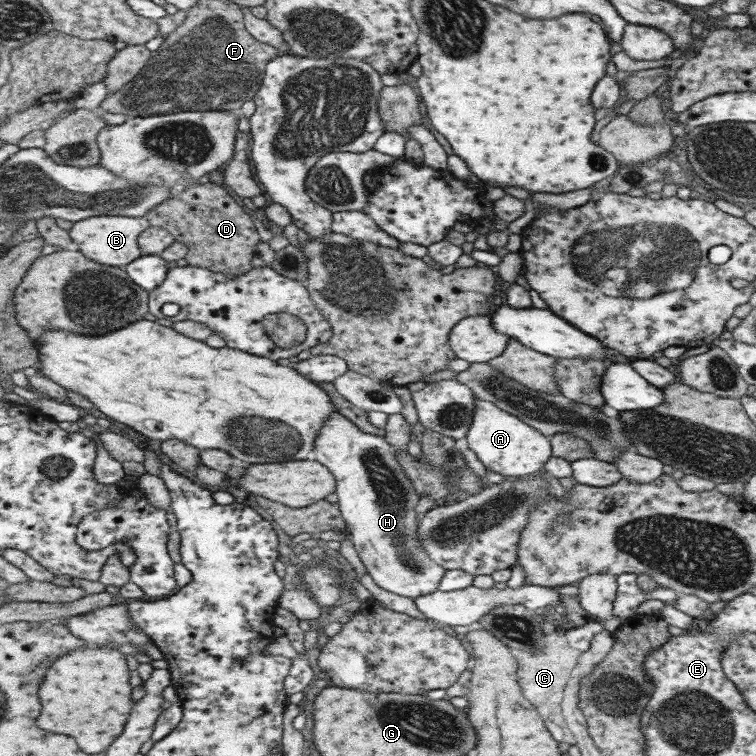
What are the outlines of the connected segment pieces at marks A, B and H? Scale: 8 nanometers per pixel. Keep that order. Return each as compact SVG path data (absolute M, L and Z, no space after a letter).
M477 396L473 424L467 434L469 447L479 455L487 470L507 476L525 476L536 474L554 456L554 448L550 437L539 429L533 428L518 416L505 412L499 405Z
M91 216L85 220L75 221L70 229L70 238L75 249L81 251L87 258L99 264L125 268L143 256L139 238L143 232L151 227L147 217L135 218L133 216Z
M335 412L325 422L318 440L312 457L327 465L327 468L330 468L338 480L336 494L339 510L345 519L346 538L353 542L360 560L367 568L369 585L374 590L382 588L411 599L437 591L447 568L443 568L443 565L433 558L429 558L427 550L421 544L420 515L415 512L415 508L419 504L419 492L415 490L413 482L407 476L391 444L384 440L384 437L363 432L363 429L343 416L341 412Z

